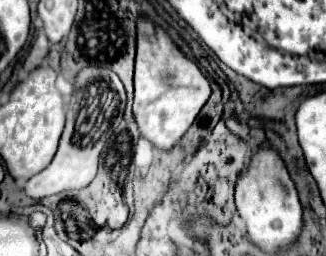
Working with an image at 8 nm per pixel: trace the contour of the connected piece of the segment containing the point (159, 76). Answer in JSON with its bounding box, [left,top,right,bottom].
[133,18,211,152]

